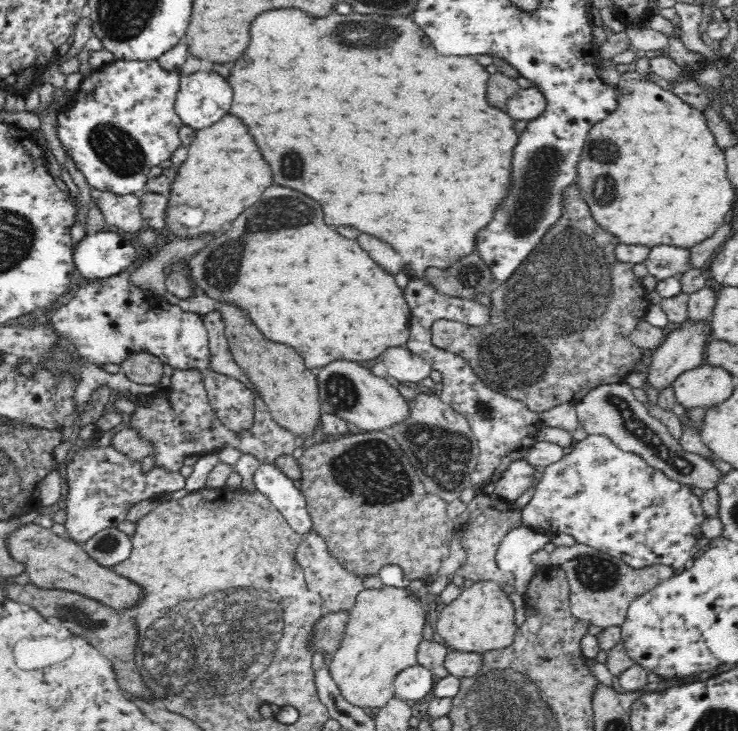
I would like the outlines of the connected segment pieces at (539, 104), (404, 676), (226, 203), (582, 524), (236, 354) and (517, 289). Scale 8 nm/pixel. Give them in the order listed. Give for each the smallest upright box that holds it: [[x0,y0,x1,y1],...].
[[508,87,547,120],[395,664,434,700],[165,114,272,238],[520,435,707,569],[216,304,322,438],[431,183,652,414]]

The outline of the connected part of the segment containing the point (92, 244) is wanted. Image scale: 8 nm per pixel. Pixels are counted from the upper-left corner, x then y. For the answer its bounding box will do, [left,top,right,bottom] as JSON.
[73,231,138,281]

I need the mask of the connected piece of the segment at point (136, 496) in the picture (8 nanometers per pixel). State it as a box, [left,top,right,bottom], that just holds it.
[64,446,185,545]

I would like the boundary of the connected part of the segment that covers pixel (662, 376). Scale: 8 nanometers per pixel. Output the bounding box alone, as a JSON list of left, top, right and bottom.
[647,319,711,391]

